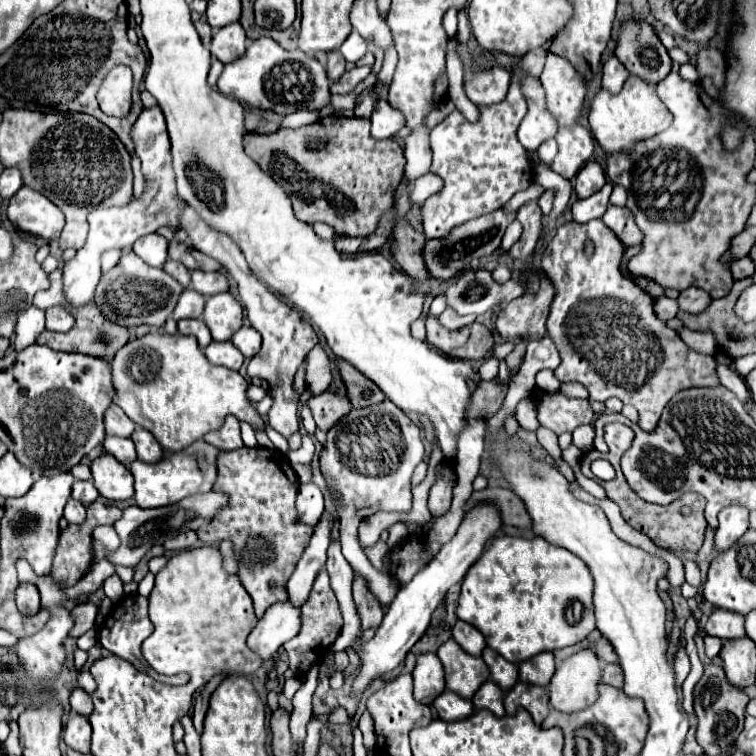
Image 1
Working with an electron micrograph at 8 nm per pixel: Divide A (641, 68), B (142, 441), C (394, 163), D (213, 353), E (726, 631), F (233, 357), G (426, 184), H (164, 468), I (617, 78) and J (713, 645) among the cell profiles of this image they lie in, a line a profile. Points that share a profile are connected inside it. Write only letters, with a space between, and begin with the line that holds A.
A
B
C
D F
E
G
H
I
J

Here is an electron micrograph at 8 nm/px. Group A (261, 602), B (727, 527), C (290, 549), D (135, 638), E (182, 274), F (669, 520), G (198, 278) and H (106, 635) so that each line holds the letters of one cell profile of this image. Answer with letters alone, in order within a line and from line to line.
A C
B
D H
E
F
G

